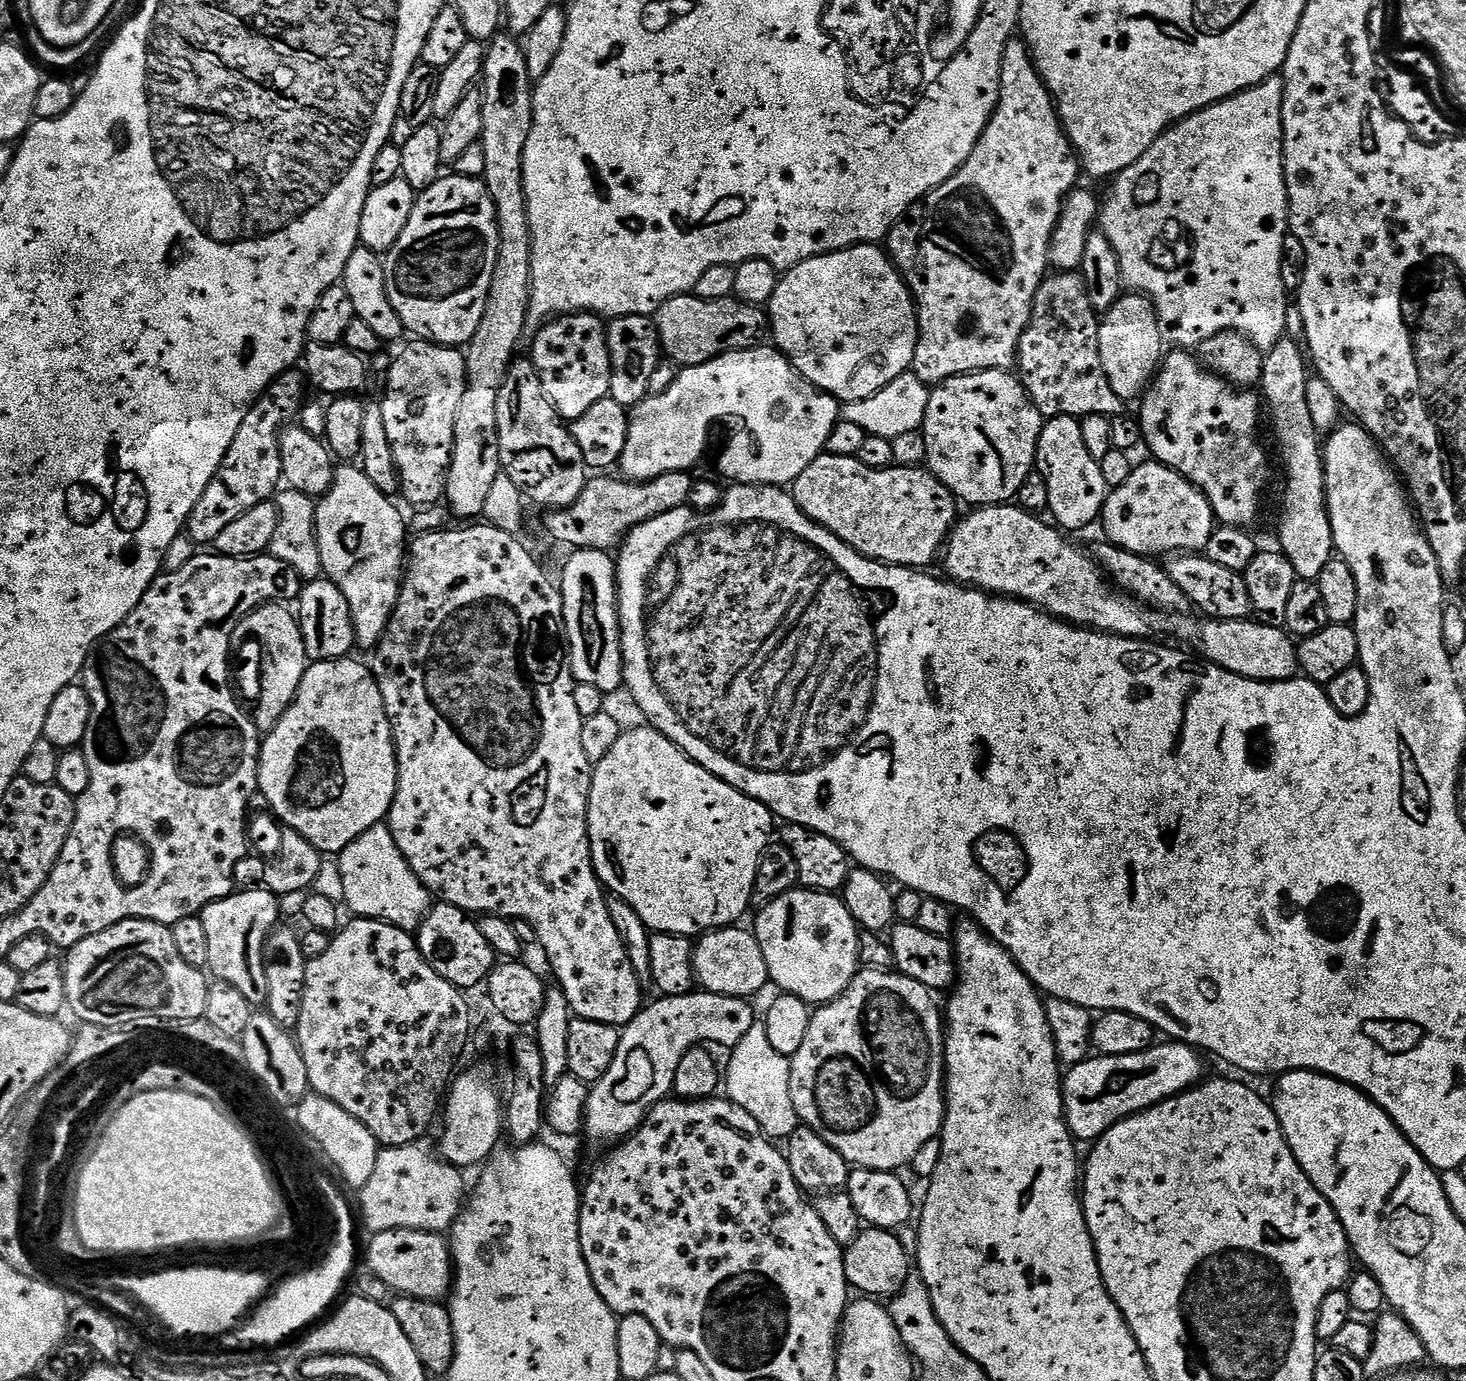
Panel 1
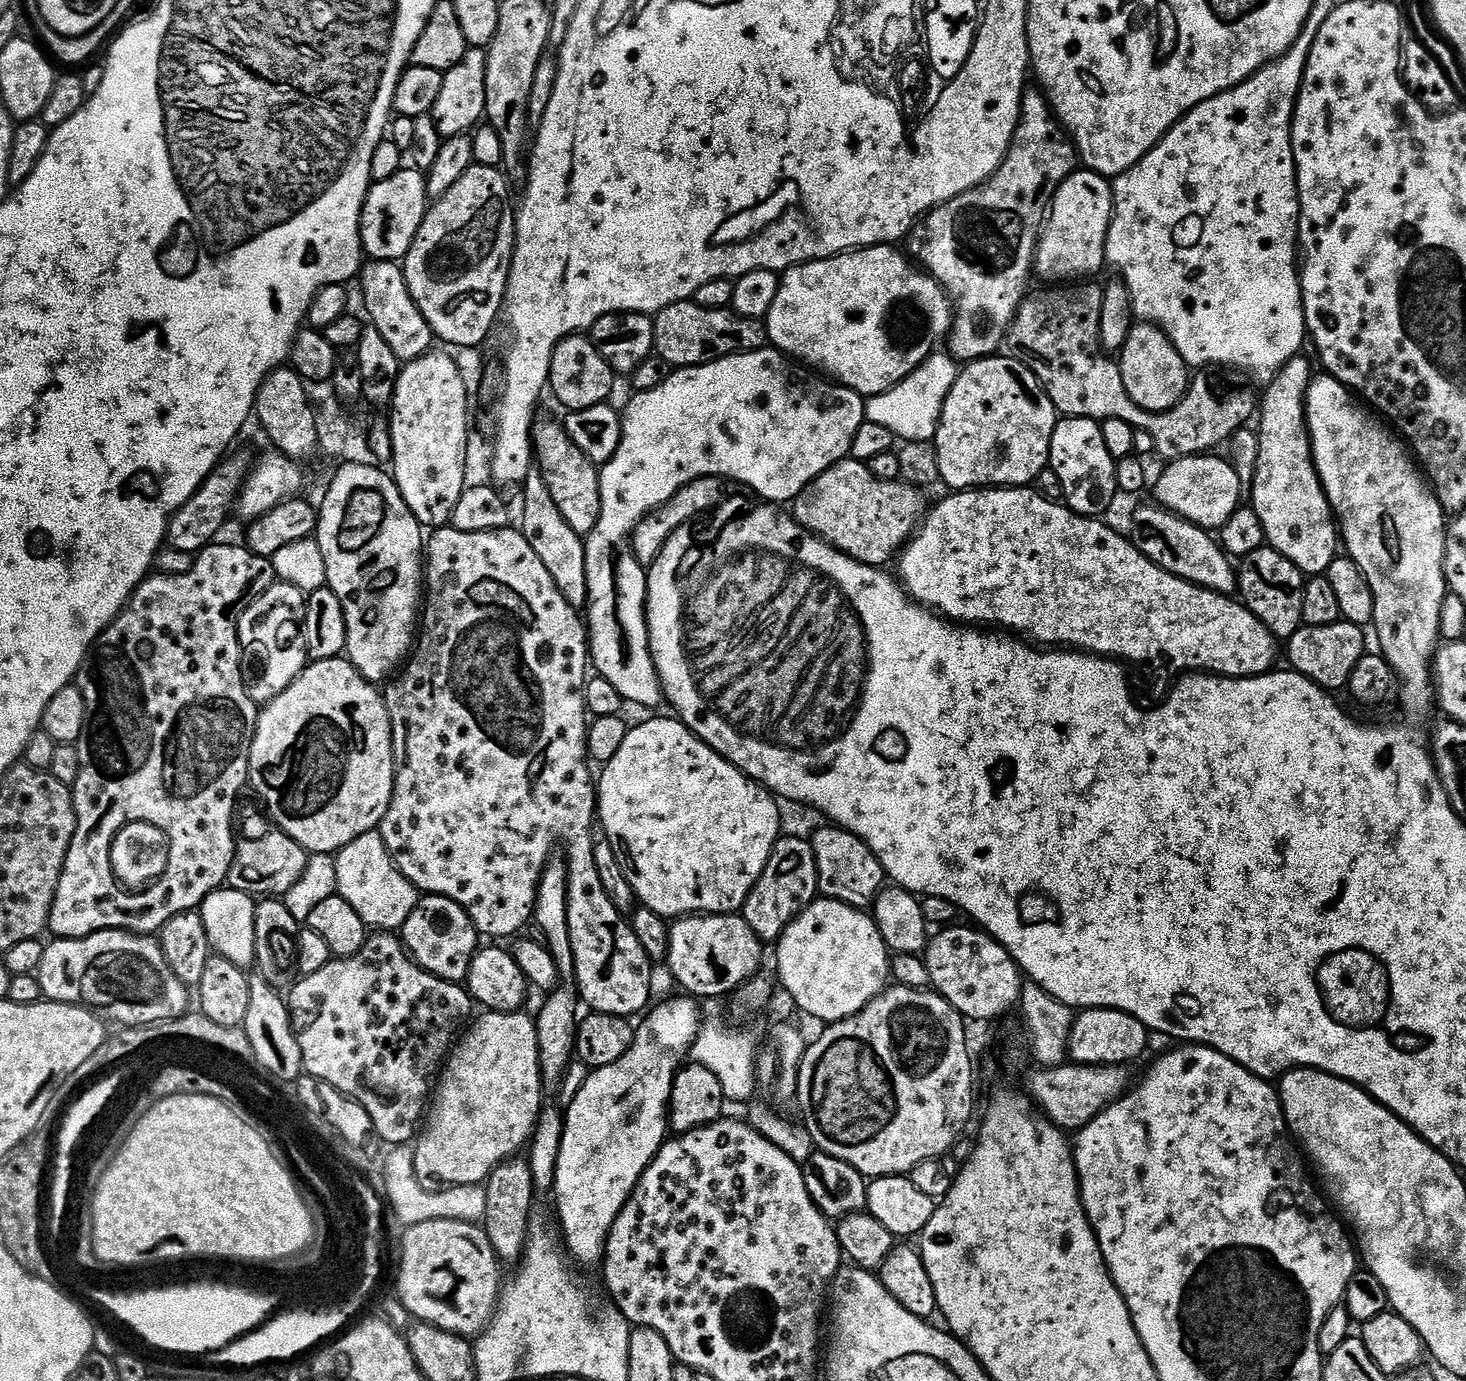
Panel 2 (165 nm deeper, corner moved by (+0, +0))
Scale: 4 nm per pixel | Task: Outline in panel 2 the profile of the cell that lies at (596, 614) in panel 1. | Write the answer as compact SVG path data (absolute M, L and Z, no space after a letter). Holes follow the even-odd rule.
M769 346L767 348L763 348L762 350L754 350L753 352L743 352L742 354L734 354L733 356L727 356L726 358L722 358L721 360L715 360L714 362L710 362L709 364L699 364L698 366L694 366L693 368L677 368L675 371L671 373L670 376L665 378L664 381L658 386L654 386L653 388L645 388L643 390L638 391L636 397L633 398L632 401L629 402L628 405L625 406L625 408L622 408L622 419L620 421L620 441L618 442L618 450L610 460L607 460L604 465L599 469L600 474L600 521L598 522L598 526L595 530L593 530L592 533L590 533L586 538L586 543L584 545L584 553L586 554L586 570L588 571L588 579L590 581L590 600L591 600L591 608L592 608L592 620L594 623L596 623L596 632L594 628L594 635L591 637L590 640L590 656L593 661L595 661L594 668L599 675L604 676L607 678L607 680L611 680L613 686L621 692L621 694L624 696L625 701L629 705L632 704L641 704L644 708L656 708L659 706L660 703L665 703L666 695L664 691L664 686L661 683L660 680L660 673L656 669L656 661L652 657L652 643L650 642L650 638L648 637L648 629L645 624L646 620L646 605L649 603L650 600L650 576L649 573L646 571L644 573L644 568L642 565L640 565L640 560L638 557L636 557L637 549L634 547L632 549L632 544L630 541L628 541L628 531L635 529L637 525L639 525L641 522L648 519L650 512L649 509L646 510L644 508L648 508L653 504L653 509L659 510L664 507L664 505L669 504L672 499L677 496L677 494L680 493L680 491L683 490L687 484L690 482L694 482L698 478L702 478L703 476L718 476L723 478L725 481L731 482L731 480L737 480L740 484L745 484L746 487L749 488L752 492L757 492L758 495L761 496L761 501L768 502L771 500L768 500L773 496L776 500L788 500L788 502L795 501L797 496L800 496L802 494L802 490L806 490L806 486L810 482L814 482L819 476L822 475L826 470L830 470L832 467L834 467L836 464L840 463L841 460L845 459L851 453L852 450L852 443L854 442L854 434L858 434L858 430L860 427L866 423L866 417L864 415L864 405L866 403L865 397L858 395L854 390L850 390L849 388L844 387L843 384L837 384L833 382L831 379L825 378L823 375L817 374L815 371L809 370L807 367L801 366L799 363L793 362L789 357L785 356L783 352ZM743 444L772 444L772 456L770 453L767 452L764 448L748 448L743 452L740 447L743 446Z

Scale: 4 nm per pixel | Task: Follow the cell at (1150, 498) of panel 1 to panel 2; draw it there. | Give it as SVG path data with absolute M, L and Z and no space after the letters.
M1220 454L1181 456L1167 465L1156 484L1156 496L1160 499L1157 501L1163 507L1205 530L1218 530L1242 504L1240 476L1235 466L1216 455Z

